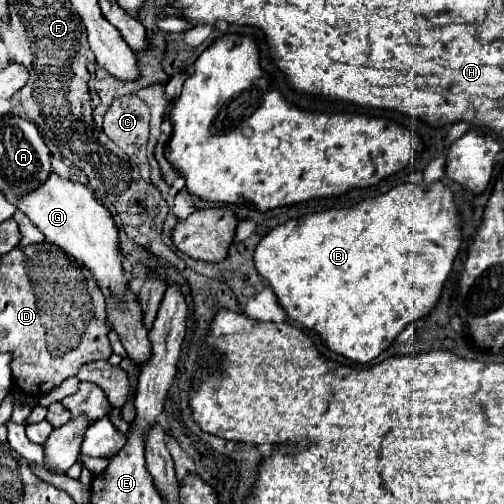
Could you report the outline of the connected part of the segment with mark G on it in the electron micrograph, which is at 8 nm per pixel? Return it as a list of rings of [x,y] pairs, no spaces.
[[[49,173],[49,177],[37,189],[19,195],[15,205],[31,219],[31,223],[45,235],[47,241],[63,247],[65,253],[71,253],[77,261],[85,263],[95,279],[105,279],[105,285],[113,297],[119,301],[123,299],[129,281],[121,267],[121,253],[117,251],[119,231],[115,227],[113,215],[101,203],[97,203],[93,193],[83,183],[73,183],[65,177],[59,177],[57,173]]]

